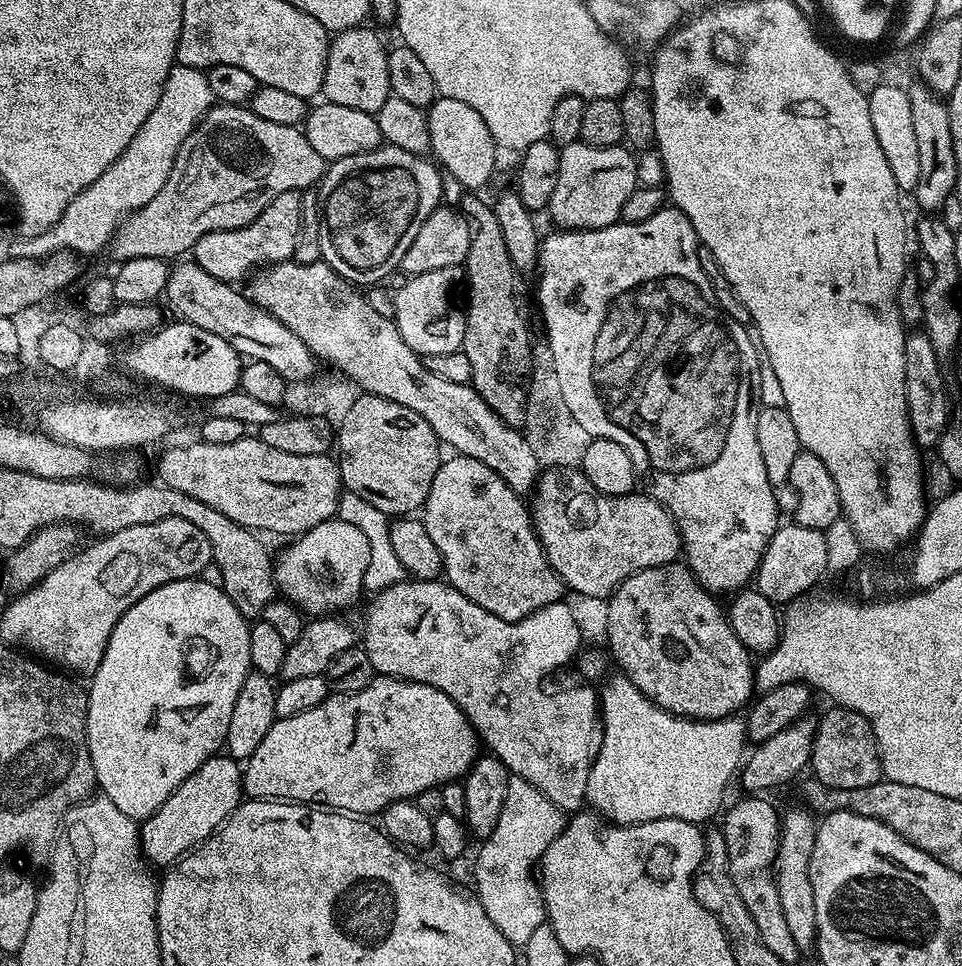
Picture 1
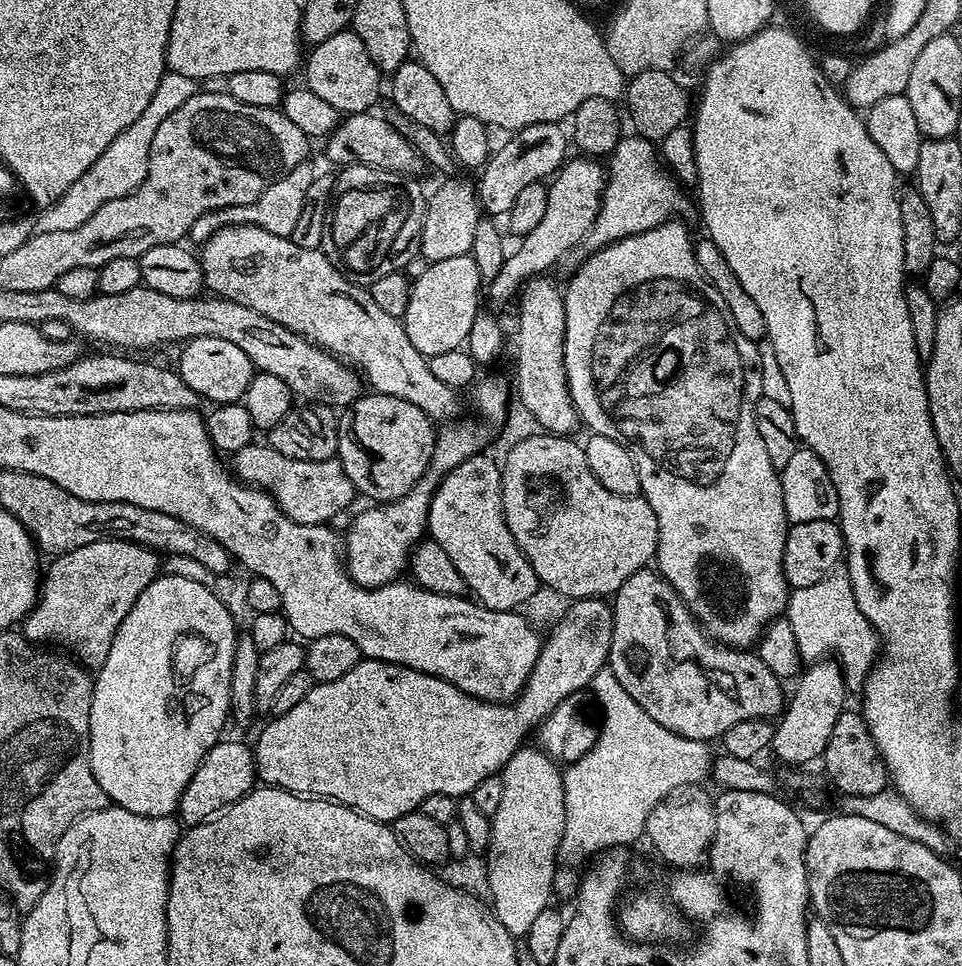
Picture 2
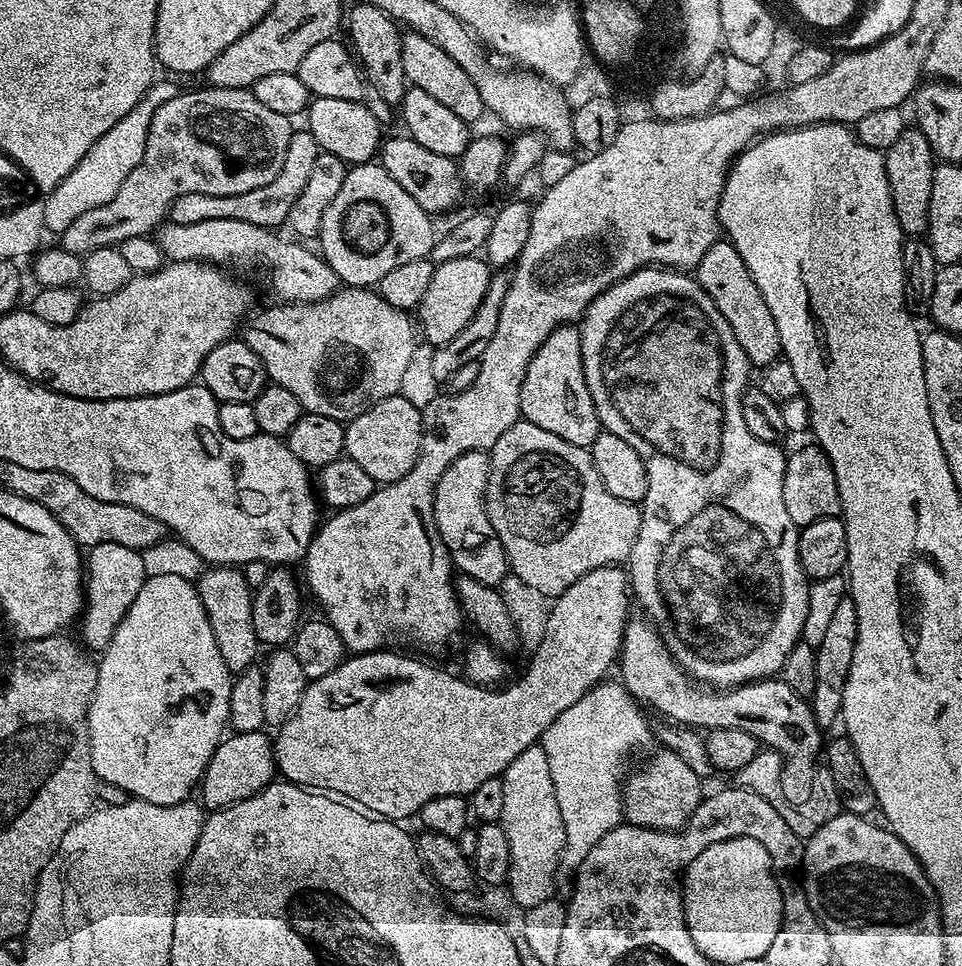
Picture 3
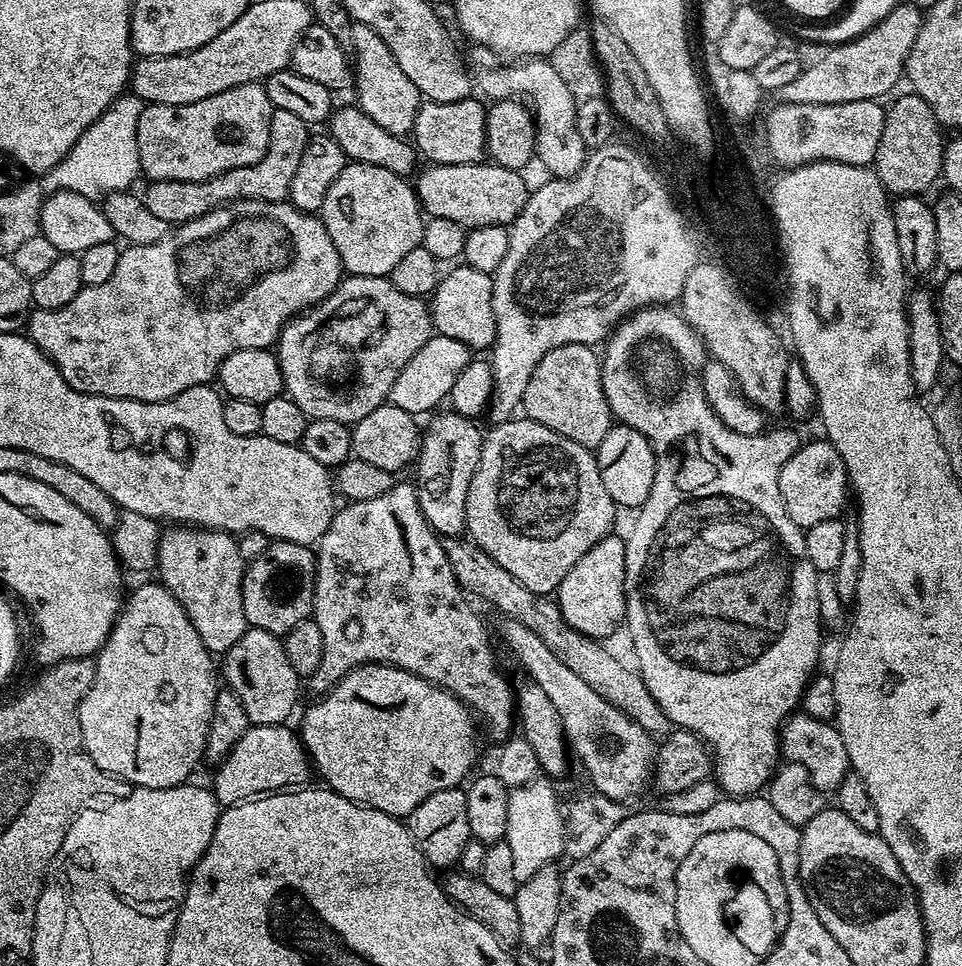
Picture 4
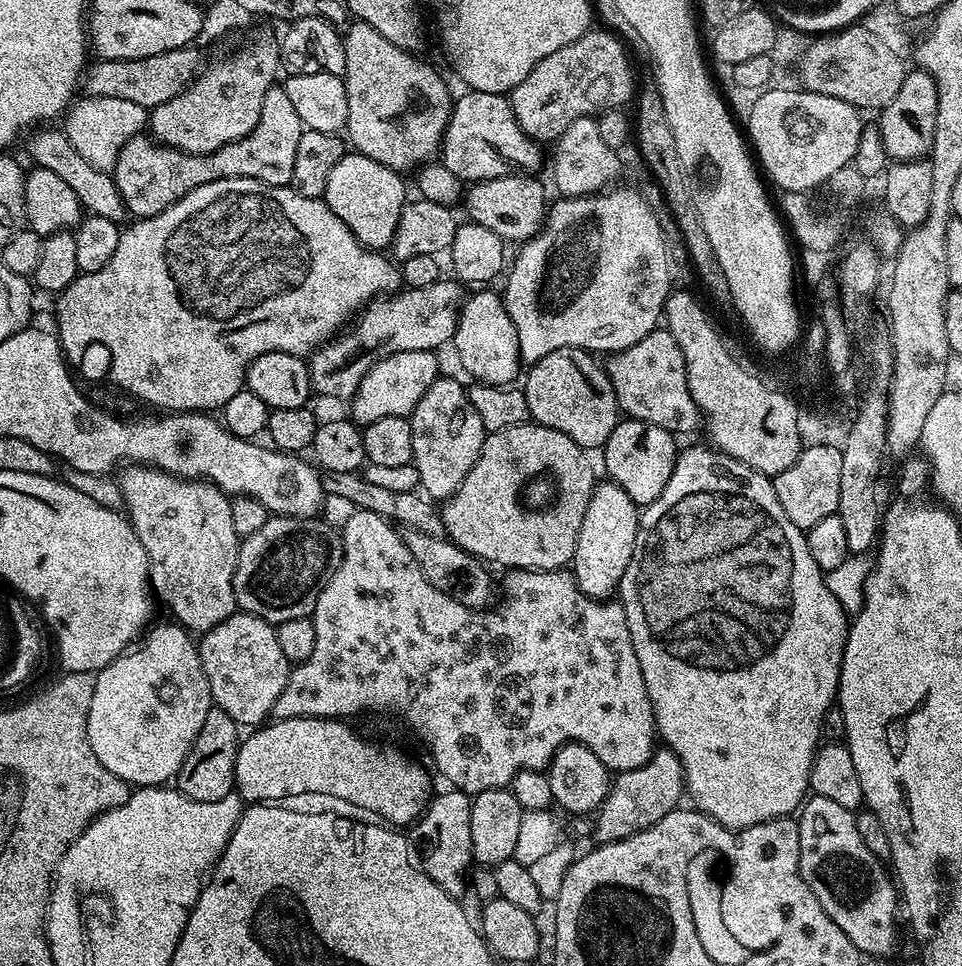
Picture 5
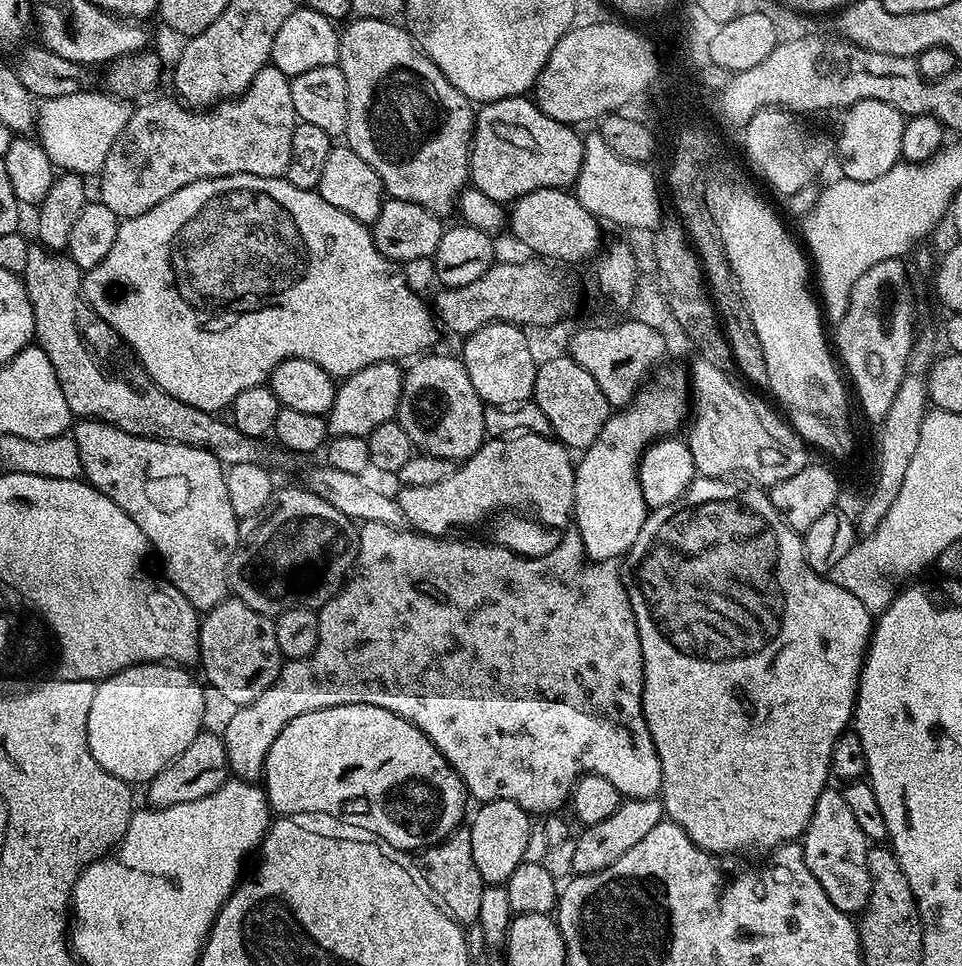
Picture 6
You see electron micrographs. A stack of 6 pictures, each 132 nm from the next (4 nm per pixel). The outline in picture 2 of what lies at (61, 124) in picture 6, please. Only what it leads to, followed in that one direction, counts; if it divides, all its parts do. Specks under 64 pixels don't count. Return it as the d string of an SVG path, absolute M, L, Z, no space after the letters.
M171 70L165 71L158 82L158 90L154 90L154 98L150 98L150 106L146 106L146 110L138 114L138 119L130 122L130 126L126 126L126 130L122 130L122 134L118 134L118 138L114 138L114 142L102 150L98 162L94 162L94 166L90 166L90 170L86 170L86 174L82 174L82 178L78 178L78 182L66 190L66 194L59 196L53 204L39 209L40 217L34 220L35 231L74 230L74 226L82 226L82 222L89 220L94 210L106 206L106 202L128 196L135 188L142 186L148 173L150 142L154 142L158 126L162 126L162 121L170 118L170 114L174 114L174 110L178 110L178 106L182 106L182 102L188 101L197 91L197 81Z

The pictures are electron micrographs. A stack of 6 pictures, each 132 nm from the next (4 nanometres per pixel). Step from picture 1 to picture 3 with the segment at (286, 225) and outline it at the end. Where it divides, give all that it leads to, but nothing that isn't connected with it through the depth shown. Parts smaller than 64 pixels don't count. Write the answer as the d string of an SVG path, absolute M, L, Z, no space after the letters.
M306 130L293 131L290 146L286 149L286 162L282 162L282 170L274 182L266 182L266 186L258 186L256 190L246 190L246 194L182 194L182 198L172 204L167 219L174 224L189 224L210 222L210 218L230 218L238 222L250 222L259 228L283 229L288 222L290 206L294 206L298 194L302 194L319 153L320 147L318 142L314 142L314 134Z

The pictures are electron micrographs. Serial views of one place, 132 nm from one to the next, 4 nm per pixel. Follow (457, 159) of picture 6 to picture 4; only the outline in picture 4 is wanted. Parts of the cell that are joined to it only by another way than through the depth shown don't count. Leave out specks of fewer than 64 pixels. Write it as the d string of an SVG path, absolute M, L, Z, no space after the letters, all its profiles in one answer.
M353 23L352 48L354 49L354 88L356 84L355 103L366 115L374 118L374 122L378 122L382 130L395 136L407 137L412 131L422 103L418 87L406 78L405 71L398 66L394 55L370 26Z

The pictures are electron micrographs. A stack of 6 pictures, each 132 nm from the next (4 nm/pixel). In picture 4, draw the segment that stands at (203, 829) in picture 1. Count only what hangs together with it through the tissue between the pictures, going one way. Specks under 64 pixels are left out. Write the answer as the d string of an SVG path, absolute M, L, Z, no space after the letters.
M257 724L250 726L246 734L238 738L215 772L216 777L210 781L210 787L216 794L216 801L222 806L231 806L265 794L307 785L310 761L299 735L293 729L291 732L284 724Z

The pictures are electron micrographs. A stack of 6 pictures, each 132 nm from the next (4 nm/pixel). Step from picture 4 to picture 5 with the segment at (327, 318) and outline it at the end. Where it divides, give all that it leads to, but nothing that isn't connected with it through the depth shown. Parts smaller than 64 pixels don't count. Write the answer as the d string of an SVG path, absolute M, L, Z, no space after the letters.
M441 278L434 286L404 288L376 297L360 309L347 331L311 353L307 365L313 393L317 397L333 396L336 400L351 401L362 378L379 357L406 350L440 350L452 339L465 299L465 285L455 278Z

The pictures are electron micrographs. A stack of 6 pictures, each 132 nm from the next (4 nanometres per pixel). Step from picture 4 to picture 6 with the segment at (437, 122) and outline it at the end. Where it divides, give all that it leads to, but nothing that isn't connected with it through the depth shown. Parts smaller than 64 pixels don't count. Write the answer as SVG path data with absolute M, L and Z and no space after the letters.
M527 95L491 100L489 104L483 105L476 112L476 129L472 132L472 157L470 158L471 187L482 190L482 194L486 194L486 198L494 198L499 204L503 205L507 205L509 202L518 199L519 196L524 196L534 190L542 190L543 188L571 189L578 178L578 170L582 170L582 154L584 153L584 142L581 133L576 132L579 131L573 125L563 124L546 114L542 114L542 110L536 105L535 99L529 98Z

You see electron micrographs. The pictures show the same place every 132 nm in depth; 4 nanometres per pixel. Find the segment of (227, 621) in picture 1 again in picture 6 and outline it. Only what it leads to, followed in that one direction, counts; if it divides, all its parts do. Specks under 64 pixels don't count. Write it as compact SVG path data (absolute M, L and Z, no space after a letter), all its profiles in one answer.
M149 662L115 672L97 683L94 702L90 702L88 745L98 766L129 782L147 782L153 780L167 764L174 762L182 750L192 745L194 738L205 727L205 685L188 672L191 671L187 667L171 662Z

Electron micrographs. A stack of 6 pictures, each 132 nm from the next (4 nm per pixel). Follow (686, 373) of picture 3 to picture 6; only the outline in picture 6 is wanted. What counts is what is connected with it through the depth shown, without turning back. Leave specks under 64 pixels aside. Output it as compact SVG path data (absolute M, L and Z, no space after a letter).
M697 478L684 491L682 498L670 502L670 506L662 506L649 511L646 522L642 526L641 532L638 533L638 542L634 542L634 546L628 551L627 556L623 557L622 575L630 598L630 606L634 610L634 618L638 626L638 638L642 642L642 662L644 663L642 702L644 703L646 726L650 730L650 738L654 738L654 746L658 750L658 762L662 762L662 786L658 798L664 804L665 817L671 820L673 824L684 828L688 837L699 848L707 852L713 854L721 854L720 852L728 852L724 854L736 854L732 852L764 852L763 854L768 854L780 844L787 844L803 837L806 826L814 814L814 806L829 783L834 742L838 742L838 738L842 733L849 731L854 720L856 691L860 685L860 671L864 665L864 655L868 652L868 645L872 643L874 616L873 613L866 610L866 606L862 606L862 602L858 602L858 598L854 598L854 594L850 594L850 590L842 590L842 586L838 586L827 575L810 570L810 566L804 557L804 541L801 533L794 531L778 514L778 510L774 510L771 495L763 487L748 486L752 488L739 488L736 484L728 483L732 482L724 478Z

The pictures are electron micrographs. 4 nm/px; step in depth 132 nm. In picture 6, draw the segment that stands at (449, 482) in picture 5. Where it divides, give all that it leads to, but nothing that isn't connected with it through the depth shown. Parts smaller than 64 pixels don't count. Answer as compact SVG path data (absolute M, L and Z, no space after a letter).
M436 354L421 355L415 362L407 365L409 368L404 372L396 420L402 430L410 434L413 445L421 453L443 460L463 462L473 456L486 439L486 405L470 383L470 374L466 374L463 359L432 355Z

